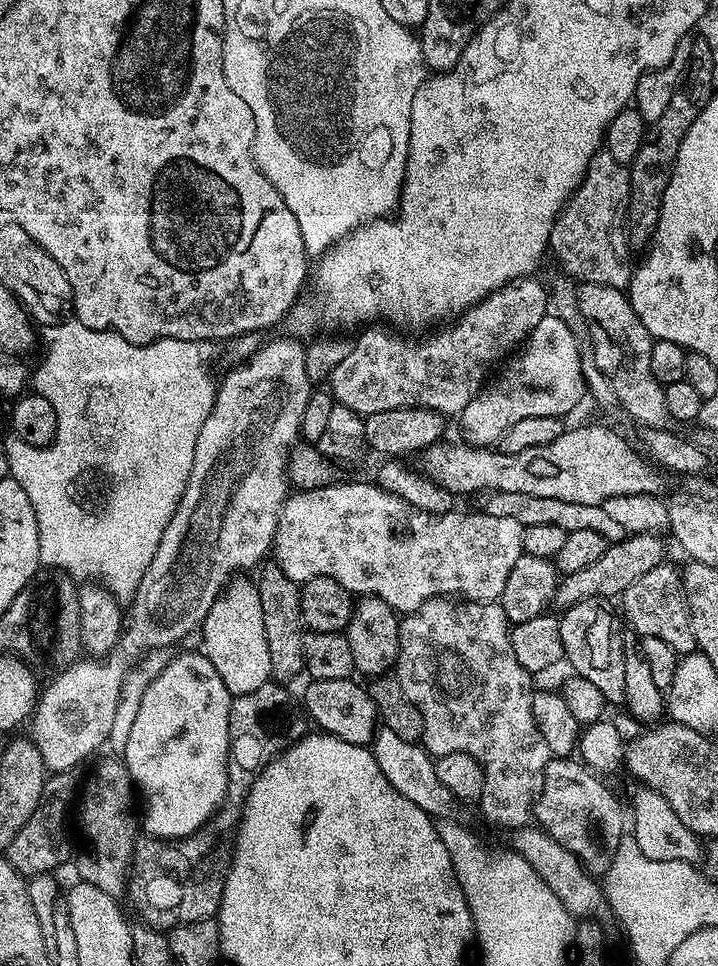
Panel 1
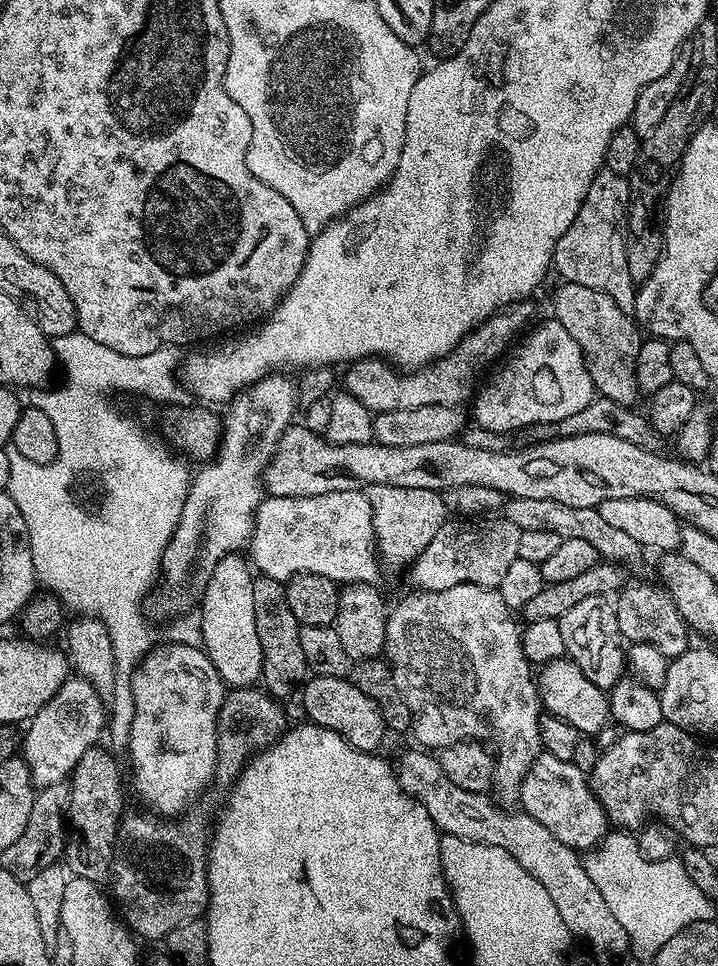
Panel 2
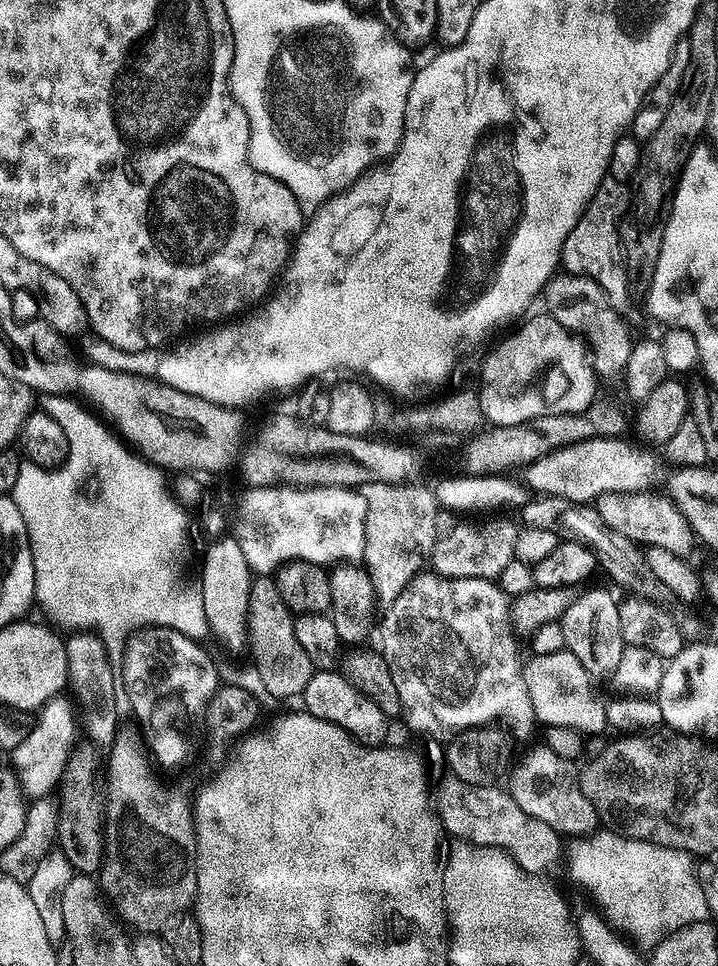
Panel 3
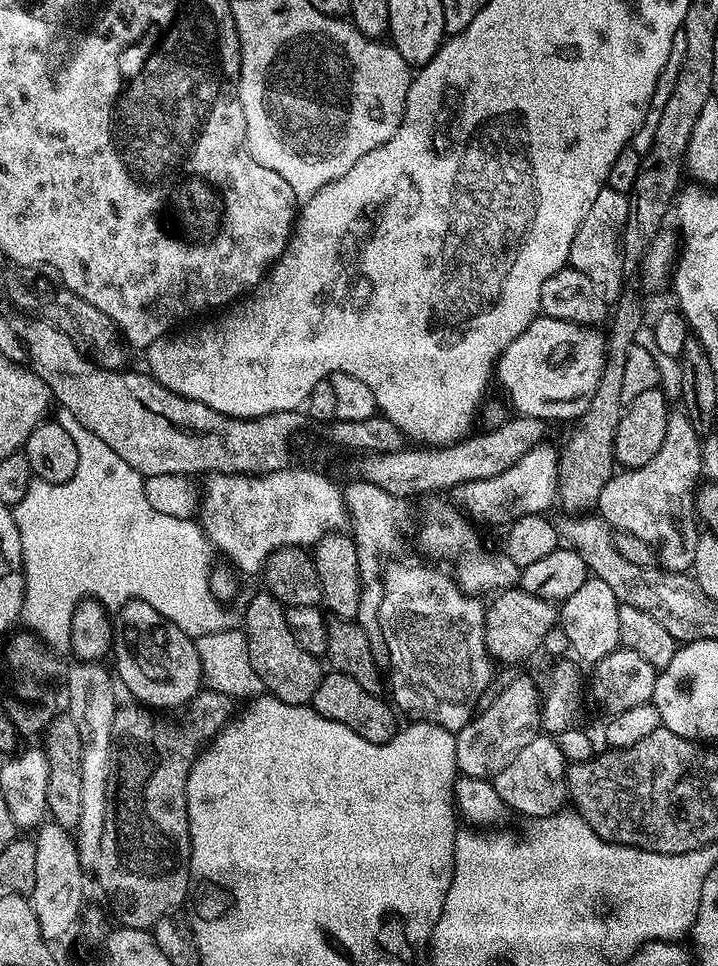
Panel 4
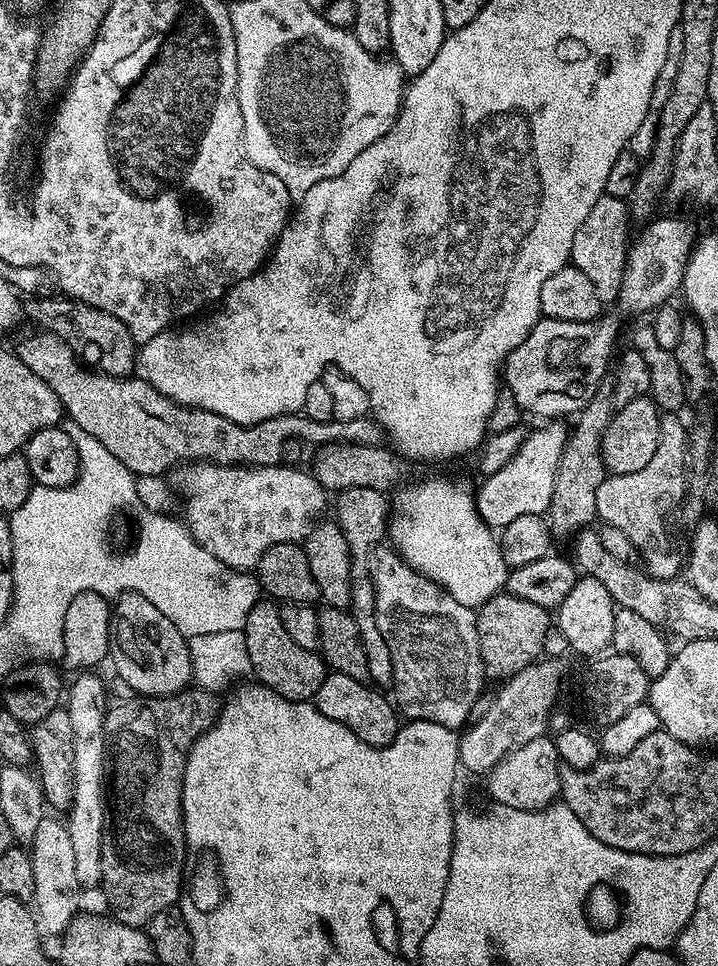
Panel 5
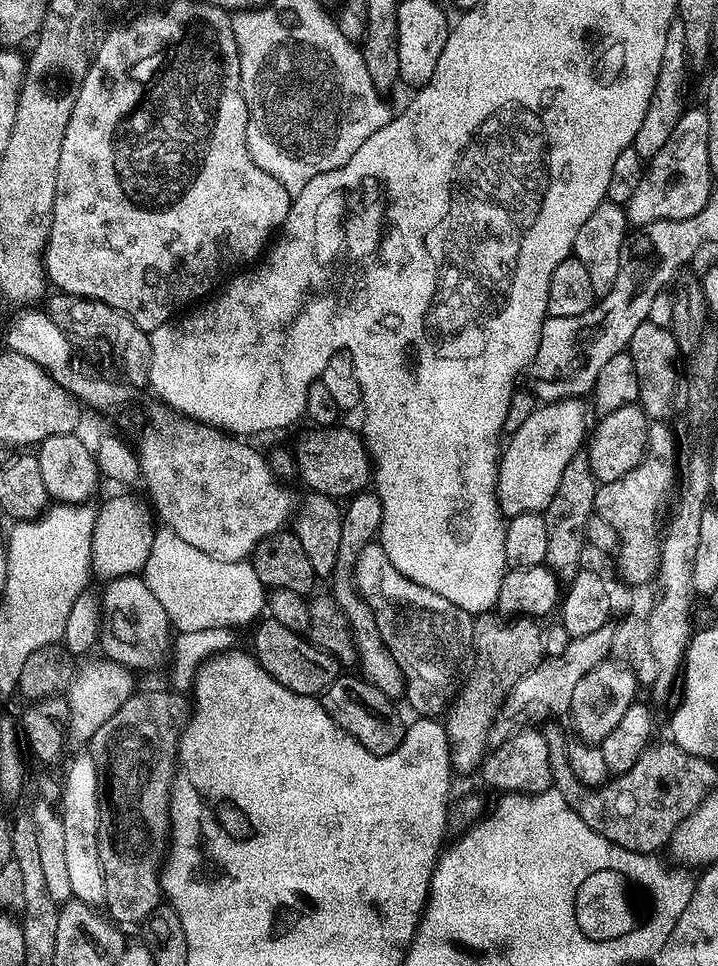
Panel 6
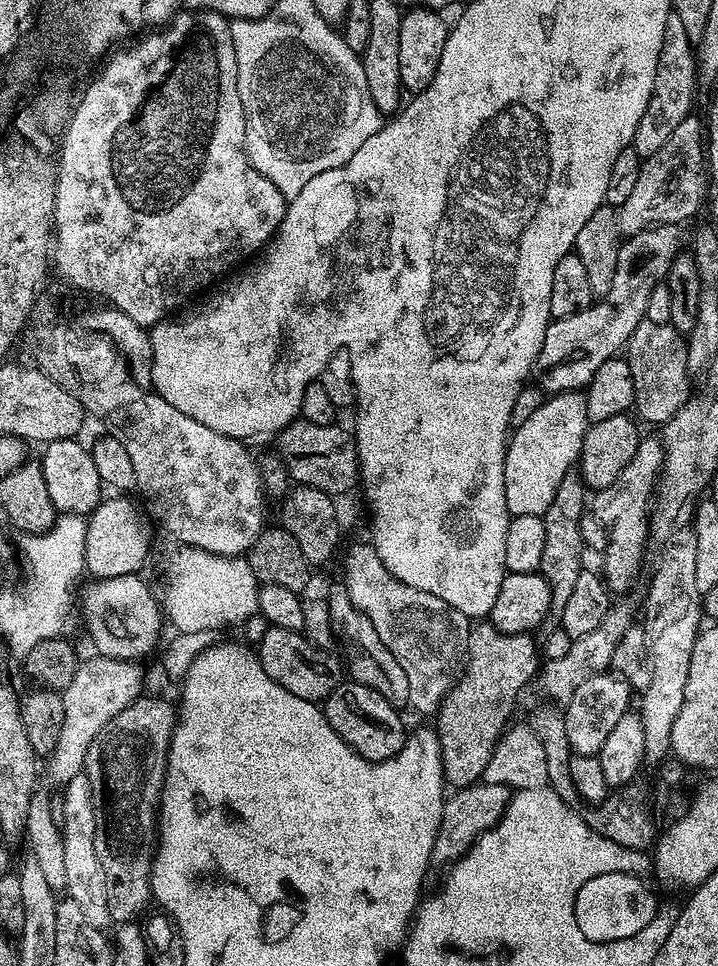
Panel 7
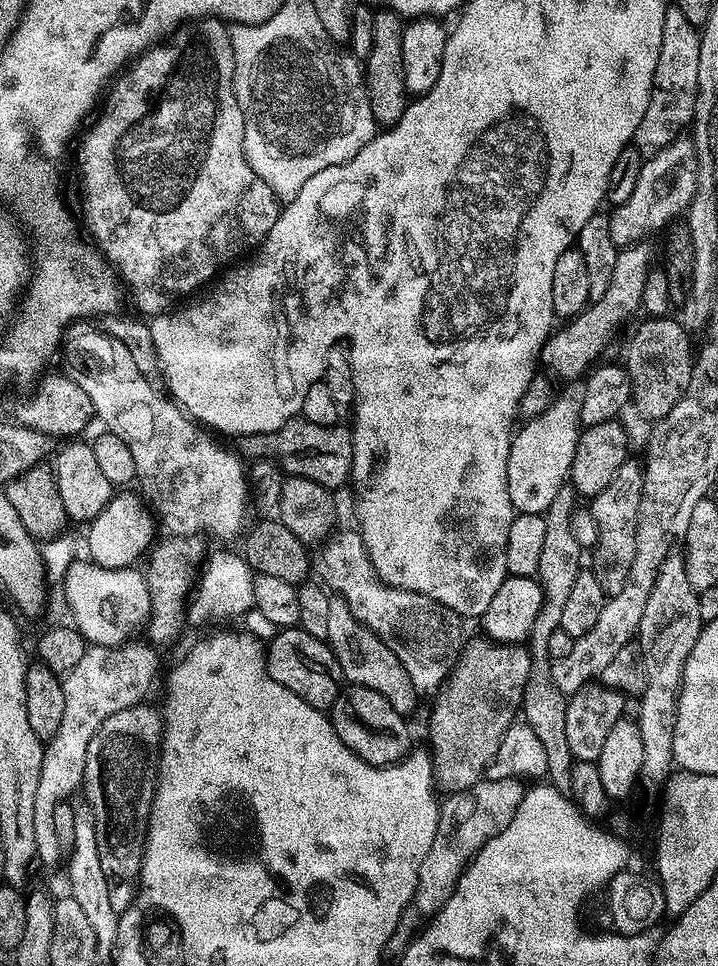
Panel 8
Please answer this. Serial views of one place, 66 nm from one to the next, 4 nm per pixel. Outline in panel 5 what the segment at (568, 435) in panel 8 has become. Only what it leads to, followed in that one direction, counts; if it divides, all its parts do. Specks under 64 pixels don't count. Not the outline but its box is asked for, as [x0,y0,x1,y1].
[474,420,569,528]

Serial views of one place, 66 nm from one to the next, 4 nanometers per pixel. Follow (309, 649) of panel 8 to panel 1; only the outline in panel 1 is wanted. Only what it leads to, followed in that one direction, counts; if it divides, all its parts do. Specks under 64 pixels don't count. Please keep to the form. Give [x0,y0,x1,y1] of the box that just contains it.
[255,562,306,682]

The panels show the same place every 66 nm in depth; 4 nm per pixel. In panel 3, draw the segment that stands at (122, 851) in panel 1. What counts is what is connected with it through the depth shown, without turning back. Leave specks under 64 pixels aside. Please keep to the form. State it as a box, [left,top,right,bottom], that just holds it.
[58,742,104,874]

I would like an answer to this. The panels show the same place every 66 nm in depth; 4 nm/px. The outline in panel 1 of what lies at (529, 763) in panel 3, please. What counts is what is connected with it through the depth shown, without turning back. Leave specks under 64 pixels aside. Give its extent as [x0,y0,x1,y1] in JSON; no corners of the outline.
[534,758,626,874]

